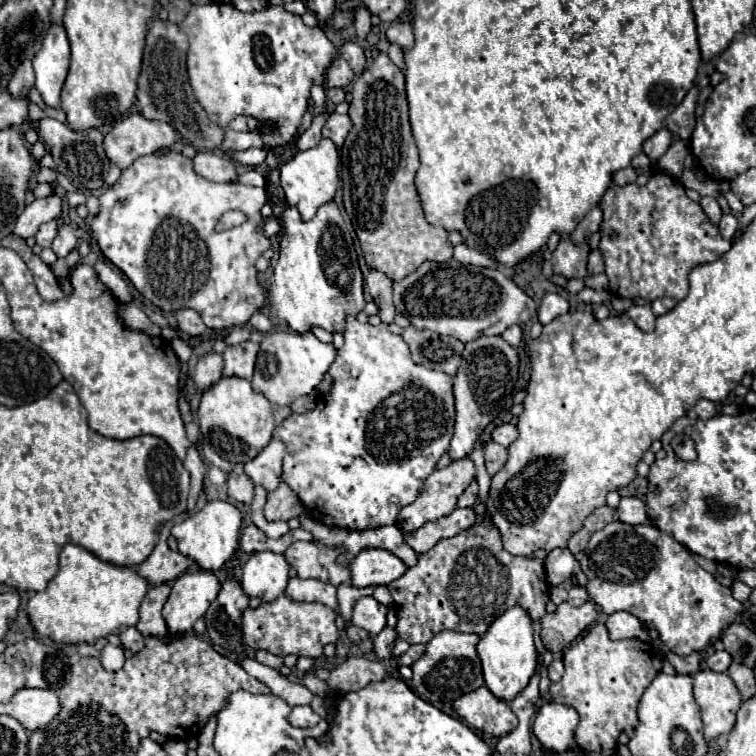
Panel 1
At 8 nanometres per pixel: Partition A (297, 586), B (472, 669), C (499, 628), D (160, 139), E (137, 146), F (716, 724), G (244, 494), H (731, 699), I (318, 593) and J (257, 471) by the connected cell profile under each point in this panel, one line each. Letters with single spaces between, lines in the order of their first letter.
A I
B
C
D E
F H
G
J

